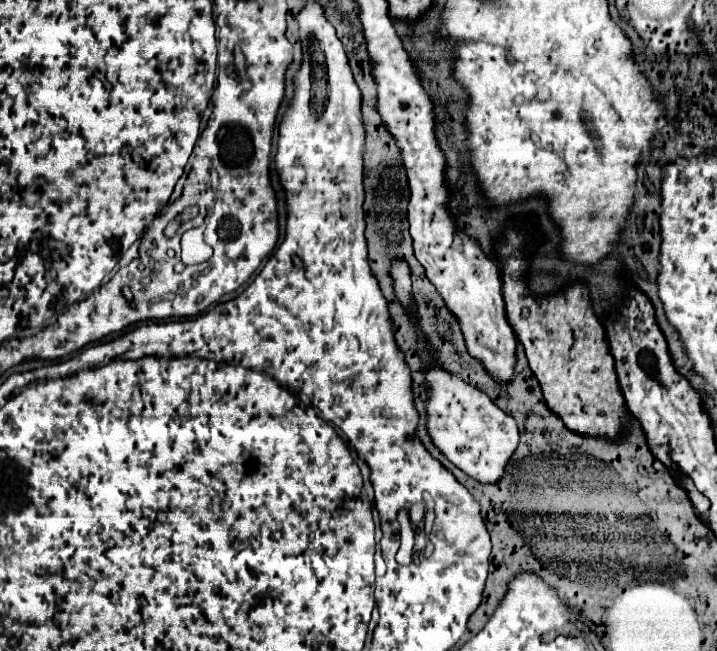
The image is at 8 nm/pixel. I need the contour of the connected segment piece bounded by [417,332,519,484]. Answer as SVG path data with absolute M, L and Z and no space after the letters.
M417 332L417 352L425 372L425 426L431 442L453 466L463 470L473 480L481 484L497 484L505 476L507 462L519 446L519 430L515 420L497 408L485 392L445 370L437 360L431 342L421 332Z

